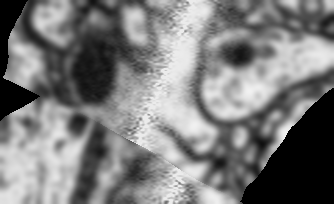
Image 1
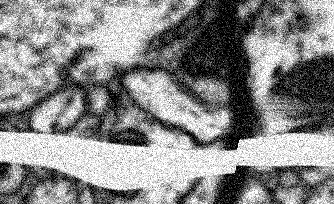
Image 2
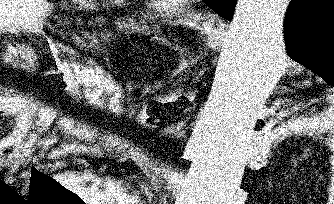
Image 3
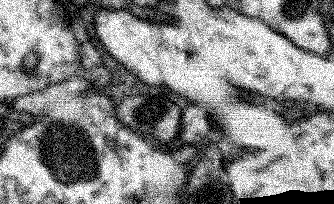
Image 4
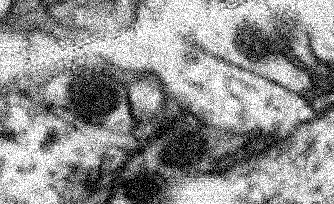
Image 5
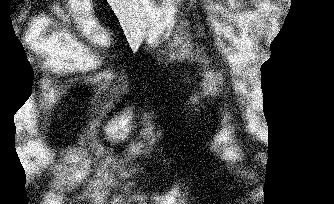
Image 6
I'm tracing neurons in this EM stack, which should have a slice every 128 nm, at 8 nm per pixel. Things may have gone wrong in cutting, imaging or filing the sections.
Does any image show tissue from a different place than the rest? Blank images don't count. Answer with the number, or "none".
none

